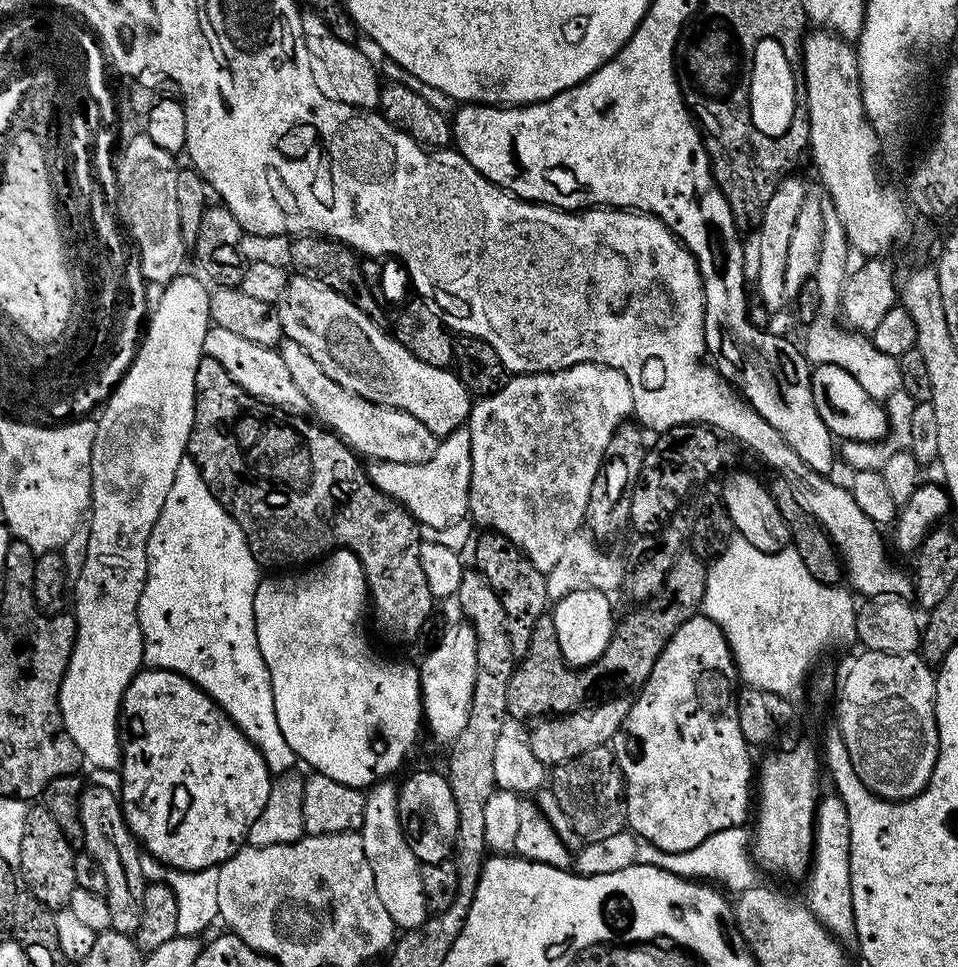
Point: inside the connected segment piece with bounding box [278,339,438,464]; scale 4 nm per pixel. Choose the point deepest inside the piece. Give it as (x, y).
(370, 429)

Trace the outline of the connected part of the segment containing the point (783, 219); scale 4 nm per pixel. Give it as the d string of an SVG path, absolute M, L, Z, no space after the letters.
M787 176L780 180L774 194L771 195L764 210L761 213L761 218L758 222L757 232L760 236L759 253L760 265L758 278L754 282L755 287L758 287L760 300L763 306L770 312L780 311L785 302L788 302L788 297L785 292L785 276L786 263L788 261L788 249L792 239L792 232L798 219L798 214L807 199L805 184L795 176Z

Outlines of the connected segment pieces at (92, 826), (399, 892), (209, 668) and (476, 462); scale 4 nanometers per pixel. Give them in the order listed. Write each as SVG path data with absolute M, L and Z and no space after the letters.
M89 783L80 792L80 817L84 831L84 848L101 864L104 871L107 886L104 897L110 906L112 928L118 932L135 933L144 909L146 883L142 870L139 869L141 853L138 851L137 841L128 831L119 795L111 789Z
M385 778L371 785L364 801L364 824L359 834L366 850L366 862L370 862L370 870L374 870L374 890L378 890L378 898L382 898L382 906L386 906L397 929L407 930L418 927L430 913L422 894L421 863L404 837L404 827L400 825L398 814L398 788L392 782Z
M190 458L184 459L174 474L174 486L170 486L170 494L166 494L162 514L148 539L148 580L144 584L138 602L138 622L144 639L144 664L153 668L165 668L171 672L177 672L198 685L202 691L208 693L216 701L216 705L246 734L248 741L262 754L268 769L274 774L284 774L291 769L288 768L291 764L297 763L297 758L290 750L289 744L286 743L286 738L282 738L282 730L278 730L278 718L274 714L274 694L270 686L270 674L266 670L266 662L262 662L262 654L258 650L258 634L254 626L254 594L261 579L261 565L250 550L248 540L244 537L244 531L236 525L232 515L220 505L216 500L216 495L209 490L208 484L200 473L200 467Z
M579 364L563 368L557 372L526 372L513 375L505 379L502 390L498 390L492 396L477 399L472 405L472 412L467 419L466 427L472 439L472 477L470 478L470 498L468 499L468 511L471 519L484 530L501 532L506 538L517 544L524 555L538 566L538 570L550 574L558 566L558 558L566 550L566 542L572 536L581 531L588 515L588 503L590 492L594 486L594 480L600 473L600 466L604 462L604 452L610 446L612 435L626 418L634 412L634 397L630 382L618 370L614 370L605 364Z

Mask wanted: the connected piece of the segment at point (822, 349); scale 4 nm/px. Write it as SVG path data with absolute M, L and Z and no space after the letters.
M826 200L821 203L821 212L823 213L821 248L817 268L813 274L813 281L818 286L820 293L820 308L818 308L816 318L807 323L806 344L802 346L803 354L805 359L812 364L828 363L840 366L850 373L871 398L885 400L903 387L899 359L878 350L867 335L847 330L839 324L840 297L842 285L848 277L850 247L840 216L831 201Z

